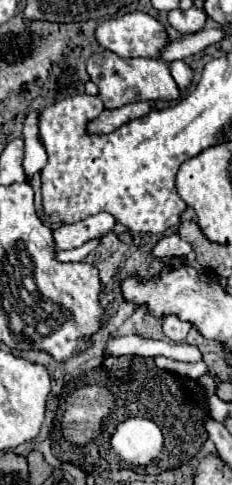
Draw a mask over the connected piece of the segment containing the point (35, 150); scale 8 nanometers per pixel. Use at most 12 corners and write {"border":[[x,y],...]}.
{"border":[[29,112],[23,128],[25,174],[31,178],[47,164],[39,140],[37,114]]}

